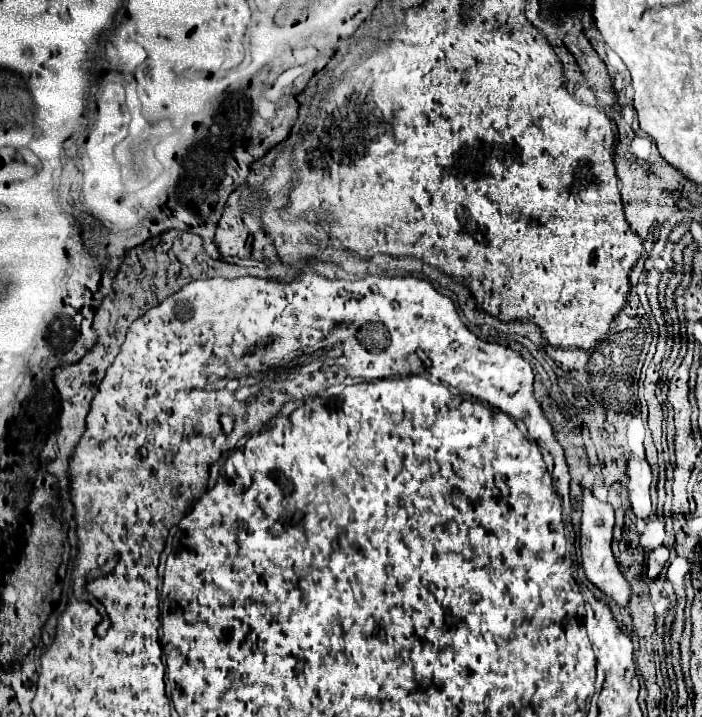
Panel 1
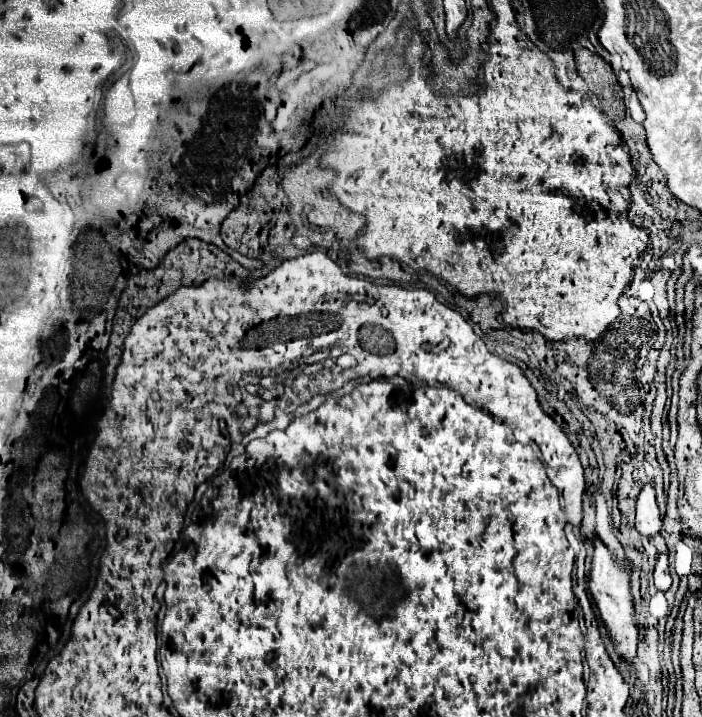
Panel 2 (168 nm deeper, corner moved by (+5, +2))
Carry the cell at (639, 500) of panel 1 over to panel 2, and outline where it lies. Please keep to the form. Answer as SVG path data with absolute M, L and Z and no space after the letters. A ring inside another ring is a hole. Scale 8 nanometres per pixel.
M645 484L637 498L635 528L639 534L643 534L647 538L659 536L663 530L663 516L659 512L659 506L655 500L655 488L651 484Z

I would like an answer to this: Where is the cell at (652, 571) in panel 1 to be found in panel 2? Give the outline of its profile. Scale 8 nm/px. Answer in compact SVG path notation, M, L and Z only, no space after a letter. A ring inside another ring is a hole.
M661 554L657 558L655 570L653 570L653 580L655 580L655 588L665 592L671 586L671 572L669 572L669 560L667 554Z

